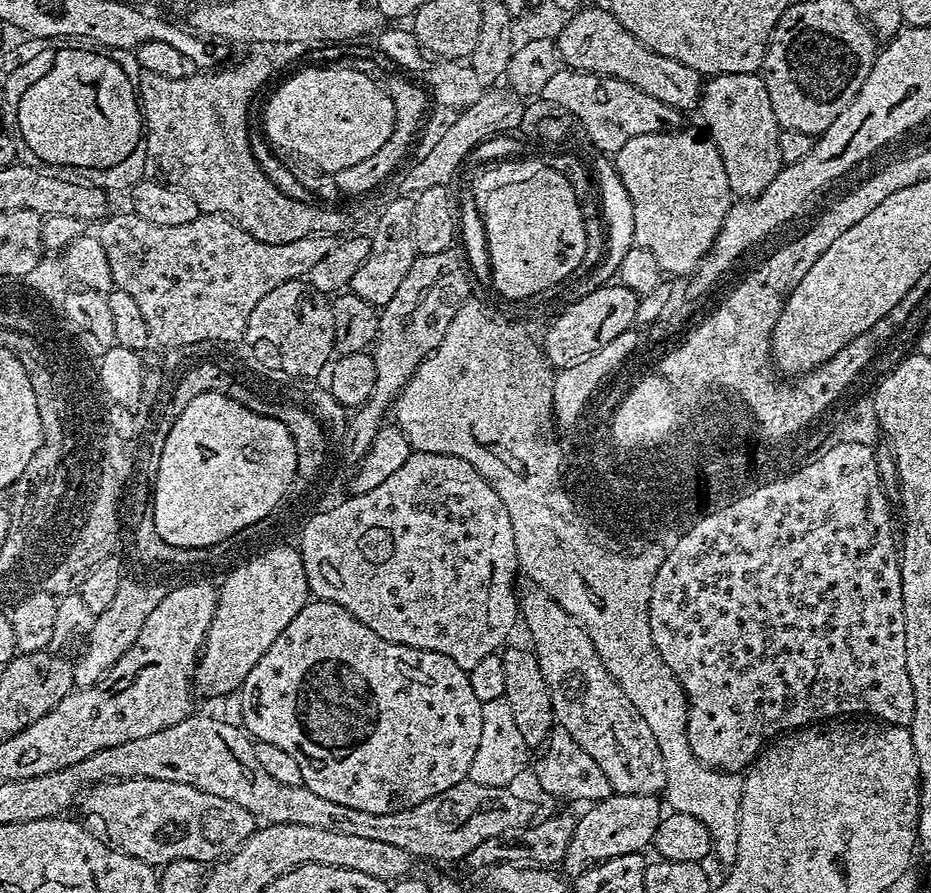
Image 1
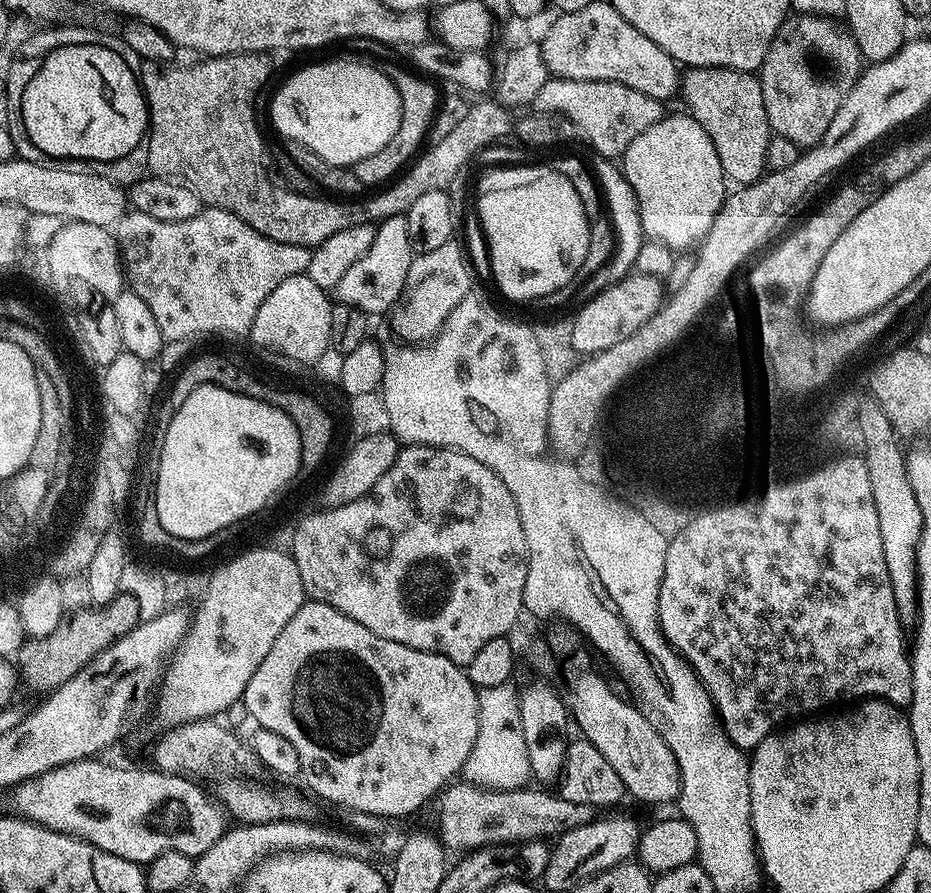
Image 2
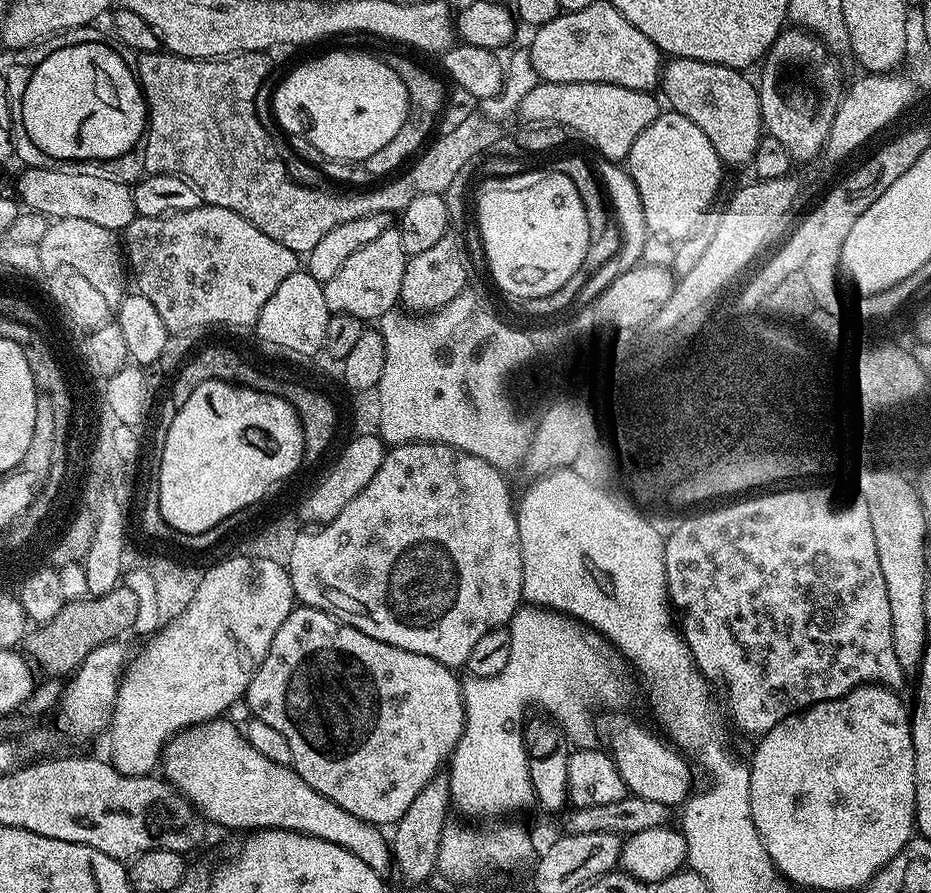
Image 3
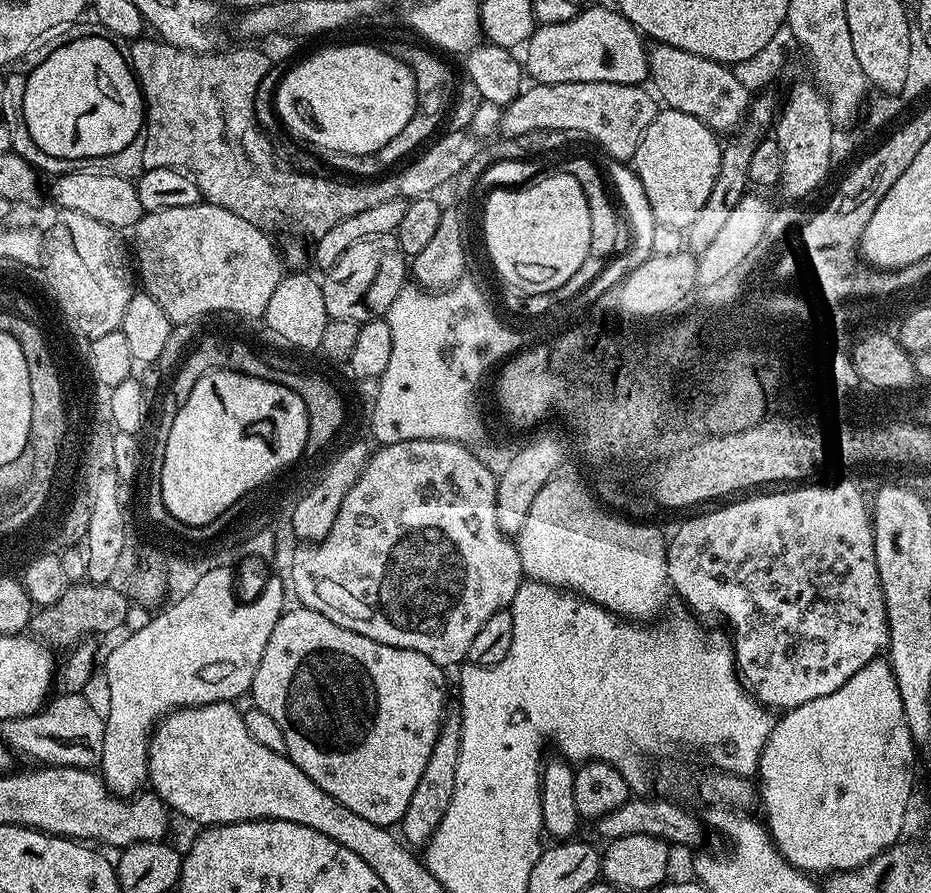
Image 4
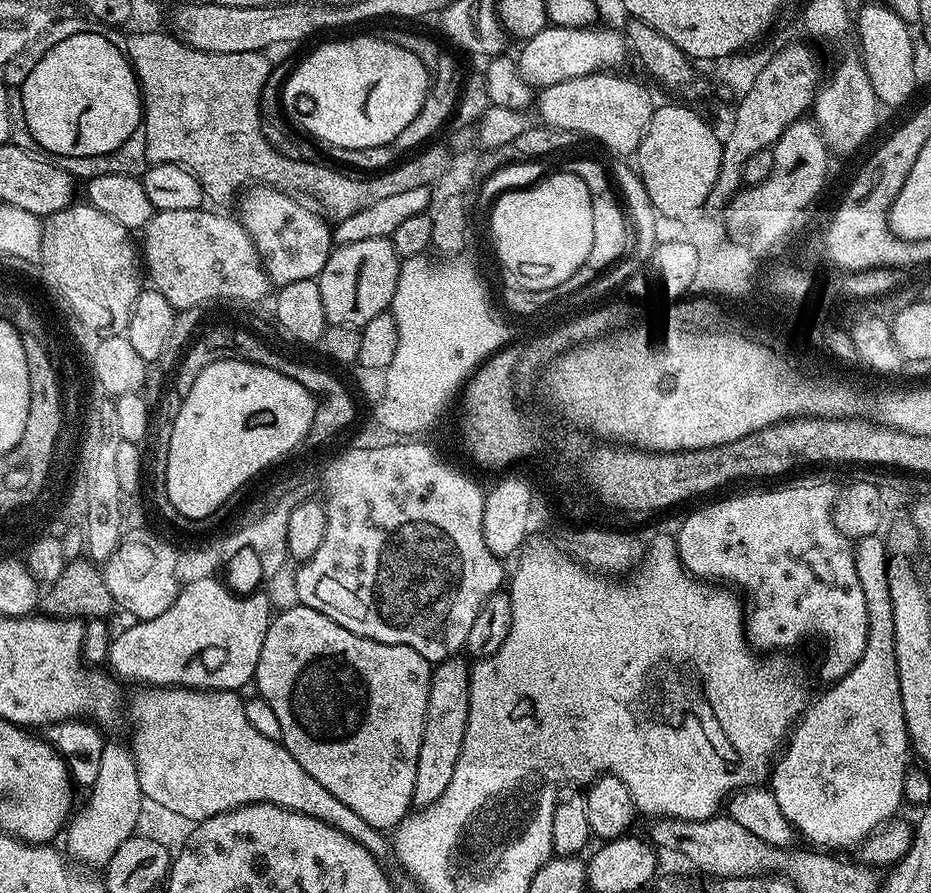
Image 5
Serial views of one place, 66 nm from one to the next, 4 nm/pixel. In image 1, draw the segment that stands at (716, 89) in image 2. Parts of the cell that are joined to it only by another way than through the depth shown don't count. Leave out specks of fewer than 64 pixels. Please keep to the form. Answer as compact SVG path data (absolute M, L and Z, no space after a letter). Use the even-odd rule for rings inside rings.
M747 72L711 77L700 93L698 112L704 115L707 135L722 158L722 166L726 166L733 197L751 198L762 194L782 167L782 153L778 151L782 129L778 118L774 118L774 106L770 106L763 75Z

